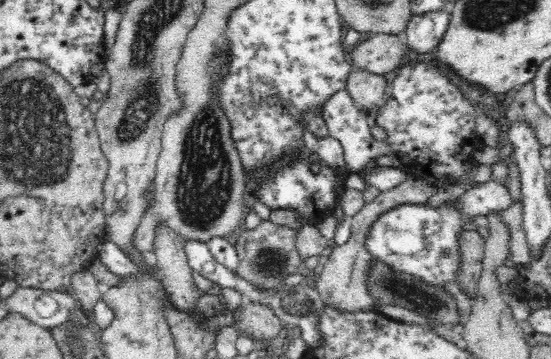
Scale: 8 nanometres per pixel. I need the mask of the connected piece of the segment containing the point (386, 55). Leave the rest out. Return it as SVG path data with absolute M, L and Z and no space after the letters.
M378 33L351 48L350 59L356 69L390 76L405 55L403 36Z

